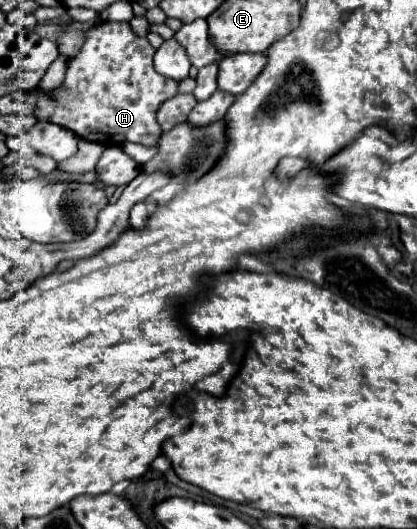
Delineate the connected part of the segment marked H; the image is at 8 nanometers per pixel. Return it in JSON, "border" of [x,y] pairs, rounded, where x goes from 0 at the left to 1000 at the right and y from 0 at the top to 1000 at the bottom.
{"border":[[[247,42],[213,57],[194,98],[161,113],[151,163],[127,174],[89,174],[94,208],[84,219],[252,276],[290,276],[295,268],[376,272],[386,242],[372,212],[400,185],[424,178],[424,155],[372,136],[367,102],[372,91],[353,72],[329,72],[309,42]]]}

